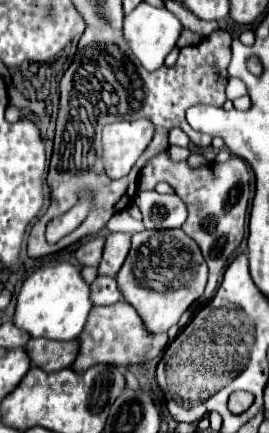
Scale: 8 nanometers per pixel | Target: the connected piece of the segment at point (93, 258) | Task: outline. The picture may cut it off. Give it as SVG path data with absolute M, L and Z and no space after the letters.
M91 237L87 243L83 243L77 251L75 257L79 263L83 265L99 265L101 255L103 255L103 245L105 245L105 237Z

